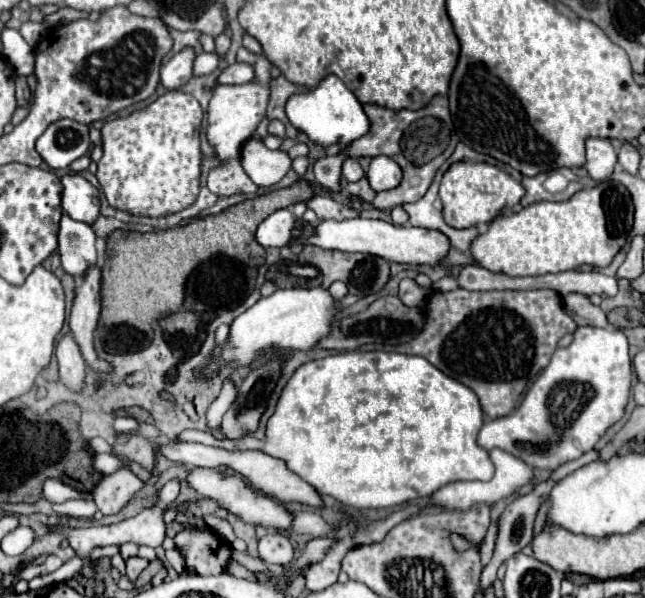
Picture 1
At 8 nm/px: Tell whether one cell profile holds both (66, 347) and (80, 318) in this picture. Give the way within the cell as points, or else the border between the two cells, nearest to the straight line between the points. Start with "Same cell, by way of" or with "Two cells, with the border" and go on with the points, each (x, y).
Two cells, with the border (69, 330), (74, 335), (75, 341), (79, 344), (79, 349), (81, 350), (82, 356), (85, 358), (86, 366), (88, 369)

